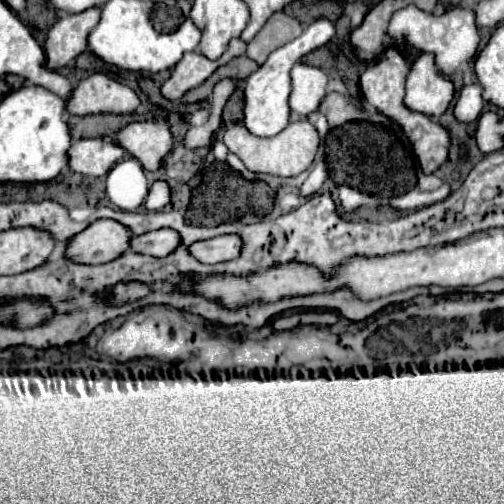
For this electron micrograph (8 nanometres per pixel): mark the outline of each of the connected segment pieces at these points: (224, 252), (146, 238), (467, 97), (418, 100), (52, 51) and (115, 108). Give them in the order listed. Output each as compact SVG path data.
M234 234L226 236L216 236L210 240L198 240L190 244L190 254L204 264L216 264L222 260L232 260L240 254L242 240Z
M170 228L146 232L140 236L130 238L130 250L138 254L148 254L148 256L168 256L180 242L178 232Z
M466 84L456 100L454 116L460 122L474 122L482 114L484 100L482 100L482 86L480 84Z
M420 54L406 76L406 108L426 116L442 116L452 96L454 84L434 70L434 56Z
M88 8L80 14L60 18L46 34L46 68L60 70L86 50L88 34L100 20L100 8Z
M92 74L78 82L66 98L66 112L76 116L86 114L132 114L138 108L138 96L104 74Z

